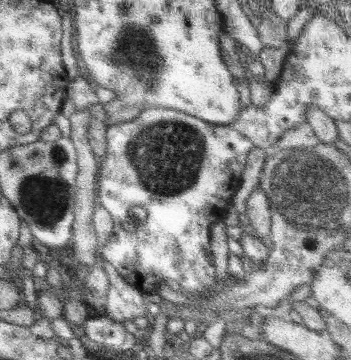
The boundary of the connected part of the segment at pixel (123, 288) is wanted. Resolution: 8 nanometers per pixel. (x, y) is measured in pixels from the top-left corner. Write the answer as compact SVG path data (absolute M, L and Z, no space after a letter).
M100 259L101 266L107 272L109 289L104 314L117 322L144 317L148 312L141 291L129 284L109 262Z

